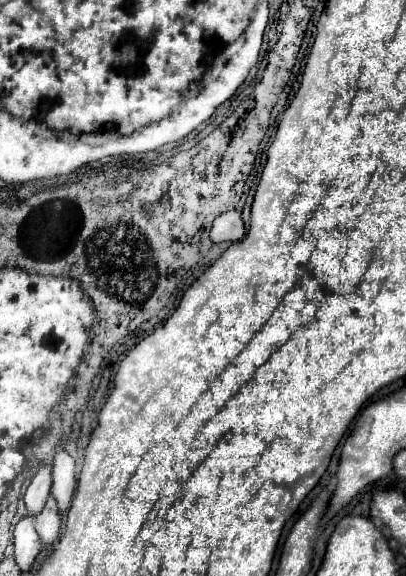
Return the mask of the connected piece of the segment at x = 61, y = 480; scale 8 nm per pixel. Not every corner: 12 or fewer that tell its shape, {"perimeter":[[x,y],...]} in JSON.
{"perimeter":[[67,450],[53,458],[51,496],[59,514],[71,506],[75,458]]}

